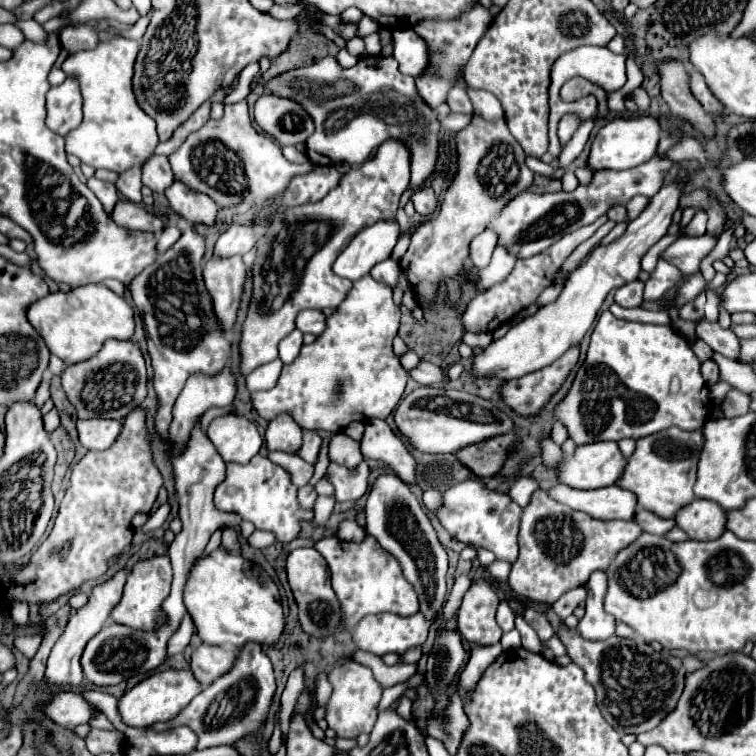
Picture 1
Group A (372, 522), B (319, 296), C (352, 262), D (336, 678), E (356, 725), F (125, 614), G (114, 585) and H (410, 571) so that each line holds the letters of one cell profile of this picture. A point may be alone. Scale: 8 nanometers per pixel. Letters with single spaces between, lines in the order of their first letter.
A H
B
C
D E
F
G

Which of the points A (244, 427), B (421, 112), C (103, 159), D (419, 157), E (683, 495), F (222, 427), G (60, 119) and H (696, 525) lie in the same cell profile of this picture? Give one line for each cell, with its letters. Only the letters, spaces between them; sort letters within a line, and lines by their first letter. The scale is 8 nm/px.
A F
B D
C
E
G
H

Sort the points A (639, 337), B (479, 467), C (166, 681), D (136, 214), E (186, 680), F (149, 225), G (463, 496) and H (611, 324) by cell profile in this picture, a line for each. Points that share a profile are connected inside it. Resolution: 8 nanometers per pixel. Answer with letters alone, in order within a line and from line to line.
A H
B
C E
D F
G

